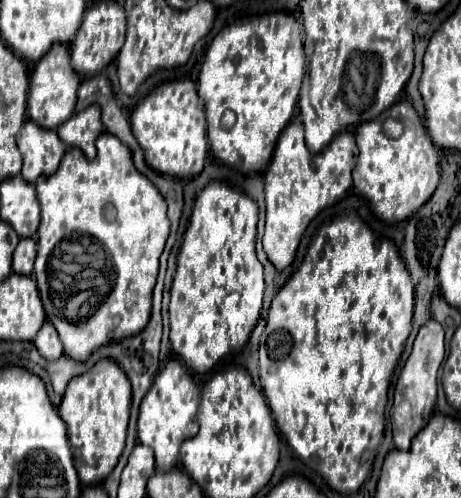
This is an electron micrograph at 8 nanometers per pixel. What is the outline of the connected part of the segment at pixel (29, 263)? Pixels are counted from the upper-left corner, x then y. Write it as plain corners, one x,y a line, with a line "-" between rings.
22,237
20,245
16,247
14,261
12,261
12,271
20,275
32,275
36,261
36,241
30,237

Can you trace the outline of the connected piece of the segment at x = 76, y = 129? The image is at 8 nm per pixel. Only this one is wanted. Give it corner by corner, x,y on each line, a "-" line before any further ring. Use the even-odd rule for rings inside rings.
92,105
80,113
74,113
56,133
66,145
78,147
86,155
86,159
92,159
96,155
94,141
102,131
104,125
100,121
100,107

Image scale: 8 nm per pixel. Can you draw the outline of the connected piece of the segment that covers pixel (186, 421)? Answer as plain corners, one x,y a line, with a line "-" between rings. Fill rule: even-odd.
170,359
164,365
164,369
156,375
152,389
146,393
140,405
136,425
140,443
154,449
158,471
168,471
178,463
178,451
182,441
192,437
198,429
198,405
200,405
200,389
192,373
178,359

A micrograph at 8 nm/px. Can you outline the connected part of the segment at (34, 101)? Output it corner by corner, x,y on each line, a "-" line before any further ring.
52,45
52,49
34,65
34,71
30,77
30,89
28,89
30,119
44,129
58,129
58,125
62,125
74,113
80,83
82,79
72,69
72,63
70,63
70,49
66,45

